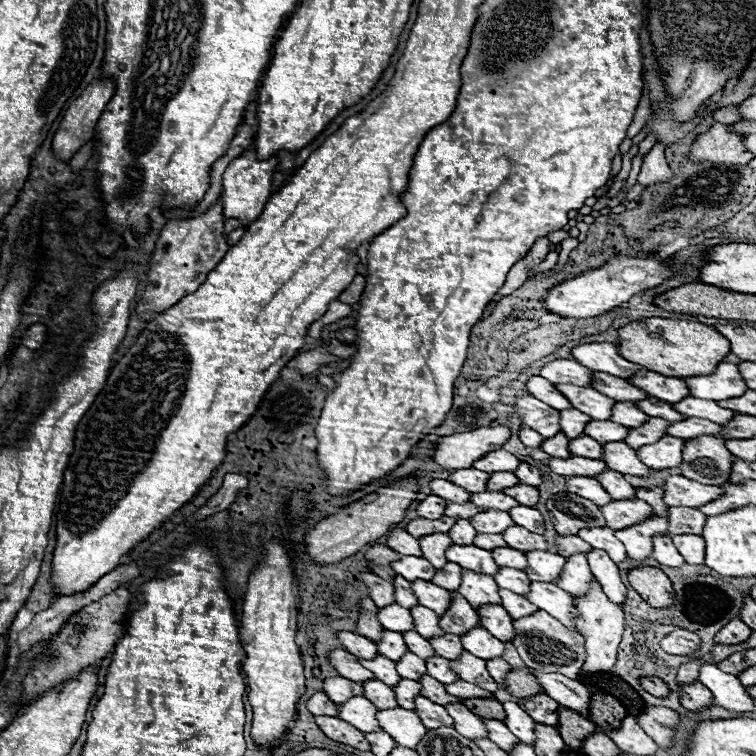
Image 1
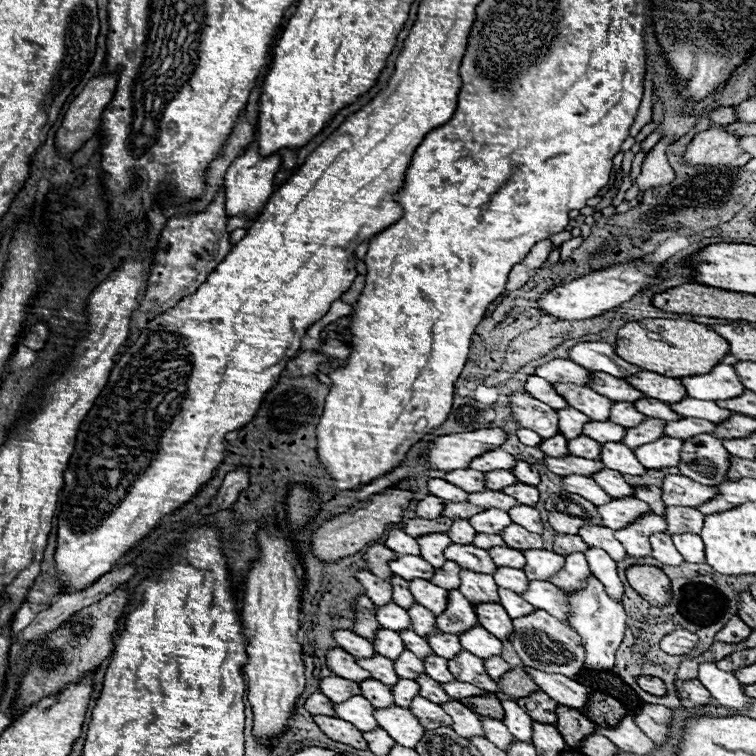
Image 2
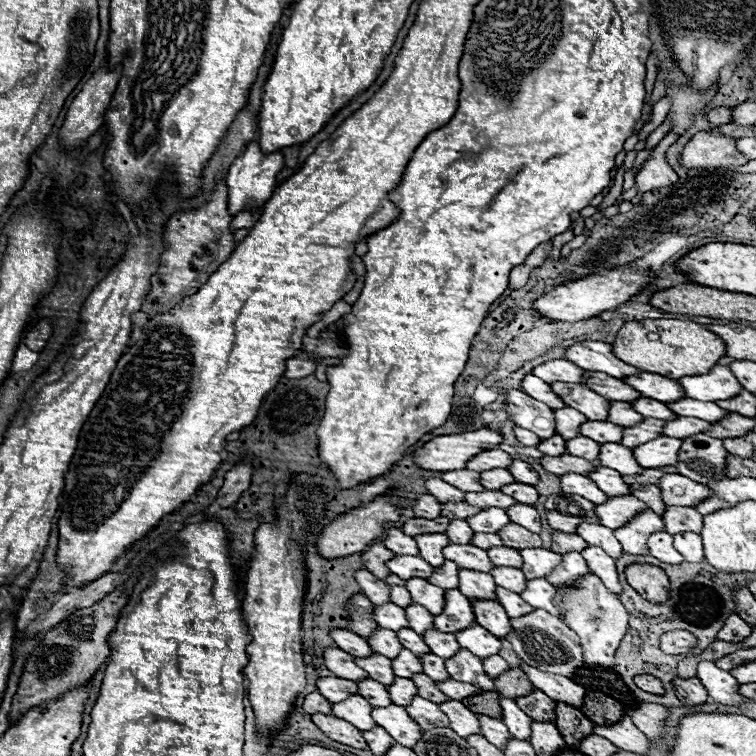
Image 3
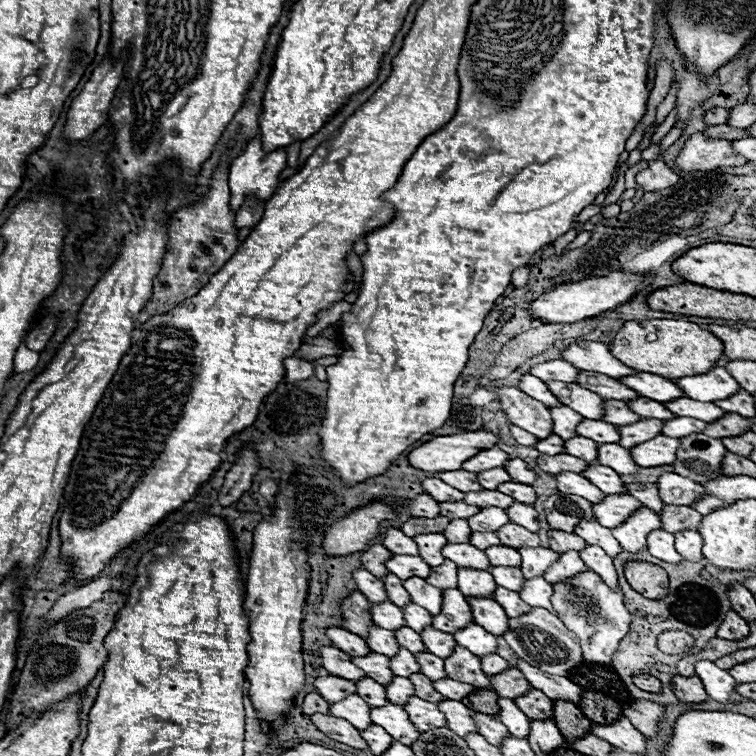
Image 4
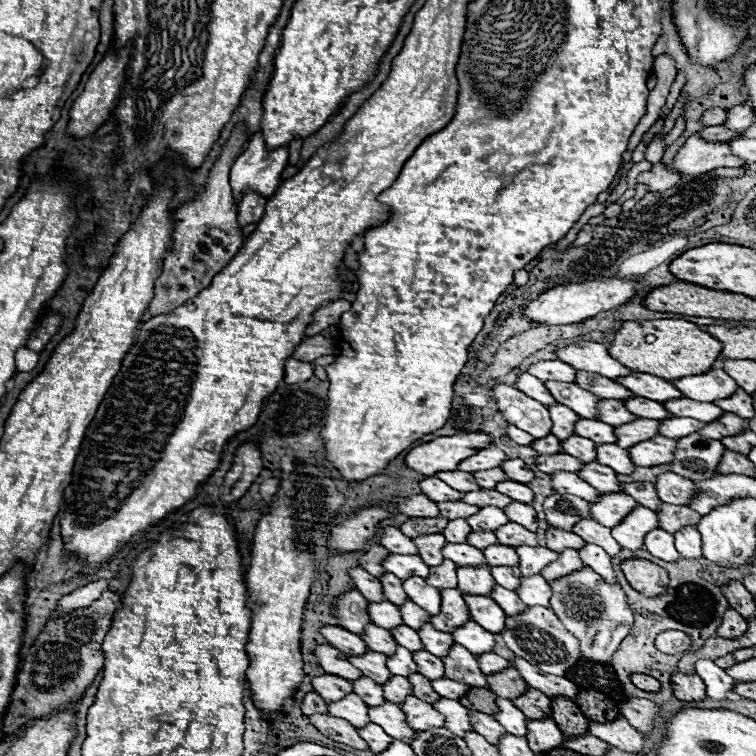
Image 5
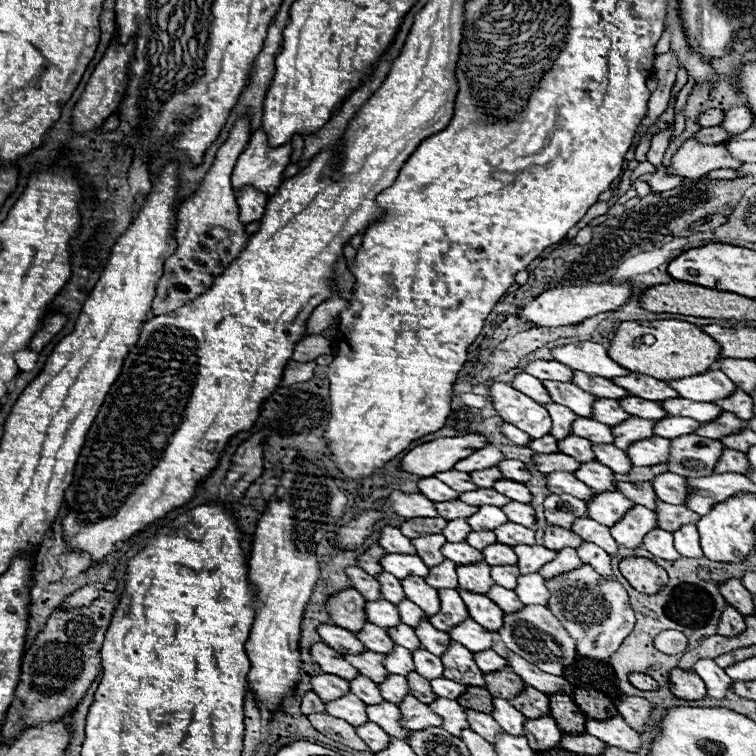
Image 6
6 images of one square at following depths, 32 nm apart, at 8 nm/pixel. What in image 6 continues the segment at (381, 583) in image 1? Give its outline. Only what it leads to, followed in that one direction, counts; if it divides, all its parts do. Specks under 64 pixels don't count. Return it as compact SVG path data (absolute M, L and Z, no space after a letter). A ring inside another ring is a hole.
M350 566L346 568L346 576L352 580L352 588L360 590L360 594L366 600L380 600L380 584L376 582L374 576L366 574L364 570L360 570L358 566Z

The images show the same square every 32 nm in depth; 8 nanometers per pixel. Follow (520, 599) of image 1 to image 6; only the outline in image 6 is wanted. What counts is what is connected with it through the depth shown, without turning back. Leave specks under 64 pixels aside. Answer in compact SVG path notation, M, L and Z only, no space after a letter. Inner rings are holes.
M492 586L486 596L488 596L492 602L496 602L496 604L502 608L502 612L506 612L506 614L512 614L512 612L524 608L524 604L518 600L516 592L514 592L514 590L506 590L506 588L502 588L502 586Z

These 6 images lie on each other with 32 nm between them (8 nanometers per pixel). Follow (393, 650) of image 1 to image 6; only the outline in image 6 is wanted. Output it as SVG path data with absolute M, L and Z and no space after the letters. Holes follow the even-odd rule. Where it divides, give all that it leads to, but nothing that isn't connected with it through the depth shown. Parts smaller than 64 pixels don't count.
M366 622L362 626L362 630L356 634L356 638L360 638L360 642L366 650L372 650L378 654L388 654L388 650L392 650L392 646L394 646L394 642L388 638L388 634L384 634L384 630L380 630L380 626L372 626L370 622Z

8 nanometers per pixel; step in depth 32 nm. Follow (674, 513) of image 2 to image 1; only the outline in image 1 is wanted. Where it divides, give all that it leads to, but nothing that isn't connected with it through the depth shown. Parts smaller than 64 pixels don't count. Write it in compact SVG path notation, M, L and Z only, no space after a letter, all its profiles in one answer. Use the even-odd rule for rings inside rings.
M670 508L668 510L668 524L670 534L702 534L706 522L706 514L702 514L698 508Z

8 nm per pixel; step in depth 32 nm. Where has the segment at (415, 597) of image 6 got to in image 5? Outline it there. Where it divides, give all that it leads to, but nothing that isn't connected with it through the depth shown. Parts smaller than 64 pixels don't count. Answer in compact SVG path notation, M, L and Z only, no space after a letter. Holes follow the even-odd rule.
M406 578L404 590L408 598L420 608L424 608L430 616L440 612L440 590L436 590L434 586L428 586L424 578Z

